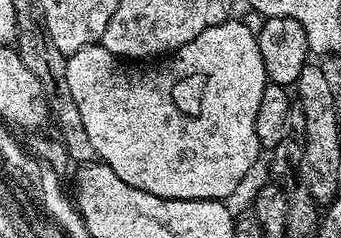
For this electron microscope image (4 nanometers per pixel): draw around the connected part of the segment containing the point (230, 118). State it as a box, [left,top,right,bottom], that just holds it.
[66,17,268,200]

